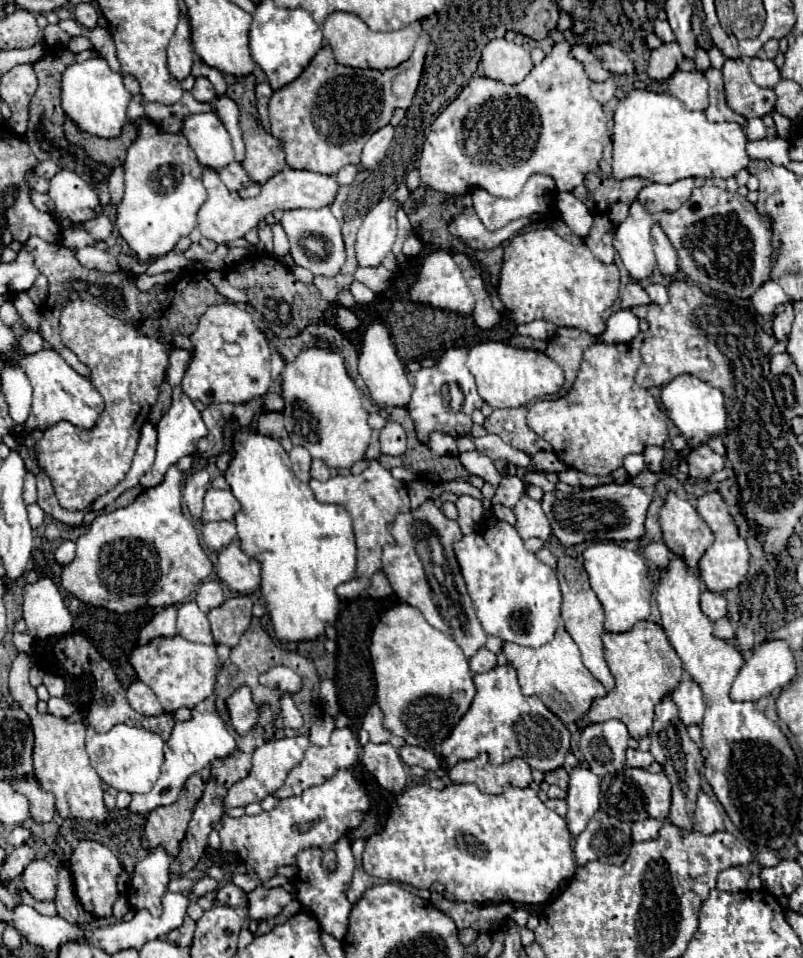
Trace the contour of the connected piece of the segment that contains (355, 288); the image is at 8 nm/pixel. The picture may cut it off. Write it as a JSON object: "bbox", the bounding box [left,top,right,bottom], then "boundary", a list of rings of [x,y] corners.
{"bbox":[350,282,376,304],"boundary":[[[354,282],[350,286],[350,292],[352,292],[352,296],[356,298],[358,304],[372,304],[374,298],[376,298],[376,294],[368,286],[364,286],[362,282]]]}

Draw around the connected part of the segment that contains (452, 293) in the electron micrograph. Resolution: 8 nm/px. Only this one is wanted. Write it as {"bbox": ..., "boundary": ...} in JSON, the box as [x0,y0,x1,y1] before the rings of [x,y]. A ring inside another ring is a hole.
{"bbox":[410,250,474,314],"boundary":[[[438,250],[438,252],[432,252],[430,256],[426,256],[422,270],[420,270],[420,278],[410,290],[410,298],[412,298],[412,302],[430,304],[434,308],[452,310],[452,312],[458,312],[458,314],[472,314],[472,310],[474,310],[472,292],[468,290],[468,284],[462,278],[462,272],[456,266],[453,256],[450,256],[444,250]]]}

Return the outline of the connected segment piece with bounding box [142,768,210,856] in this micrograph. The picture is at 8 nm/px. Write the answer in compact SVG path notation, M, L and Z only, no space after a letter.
M204 768L190 776L184 784L184 790L180 798L170 806L160 806L150 812L144 828L144 840L142 846L146 850L154 850L158 846L164 846L170 856L178 856L180 852L180 840L186 834L190 816L194 812L196 802L200 800L204 786L210 778L210 768Z

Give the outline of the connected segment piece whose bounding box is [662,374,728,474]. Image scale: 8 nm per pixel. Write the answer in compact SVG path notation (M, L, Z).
M684 374L684 376L678 376L674 378L670 384L666 384L662 388L662 404L666 406L668 410L668 416L672 418L672 422L678 426L680 434L688 440L686 448L676 452L672 462L670 462L670 468L666 470L666 474L676 474L678 470L678 464L700 444L706 444L708 438L712 436L724 436L724 430L728 430L726 426L726 410L724 410L724 396L718 388L714 386L708 386L706 382L700 382L696 376L690 376L690 374Z

